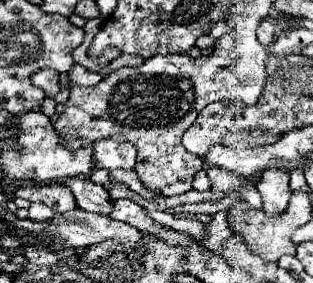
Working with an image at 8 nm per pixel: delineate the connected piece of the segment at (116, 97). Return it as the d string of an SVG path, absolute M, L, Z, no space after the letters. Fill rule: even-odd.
M243 22L243 46L239 44L237 38L221 38L217 40L217 46L209 56L201 58L191 58L183 54L173 54L173 56L153 56L147 58L141 66L137 68L119 68L111 72L107 78L103 78L95 86L77 86L71 82L71 96L65 104L65 110L59 114L59 120L55 122L57 132L67 138L89 138L89 140L101 140L101 138L111 138L119 142L131 142L137 146L137 176L139 180L149 186L151 190L161 190L163 196L177 196L187 190L191 190L193 176L203 168L203 160L195 154L189 154L183 144L181 136L185 130L193 124L197 114L215 100L223 102L233 102L241 100L243 104L257 104L257 98L267 82L267 48L257 40L255 36L255 26L245 26Z

